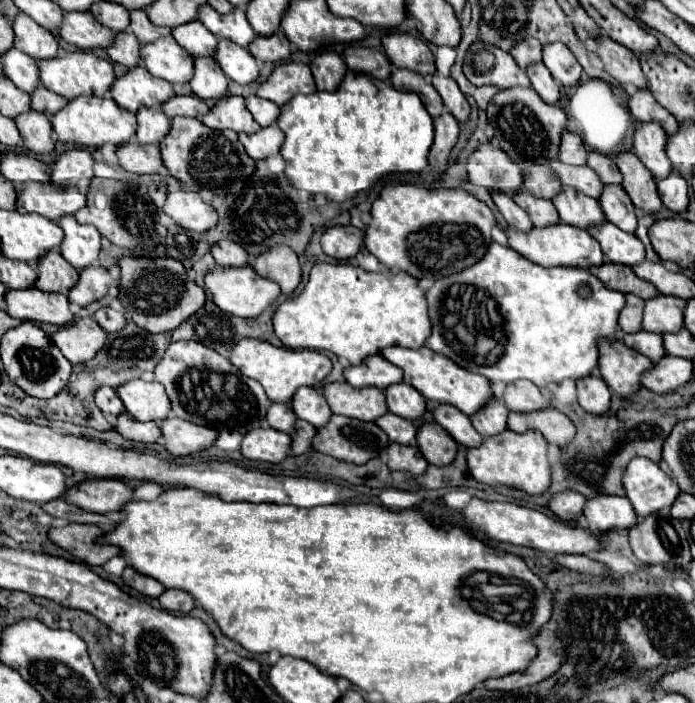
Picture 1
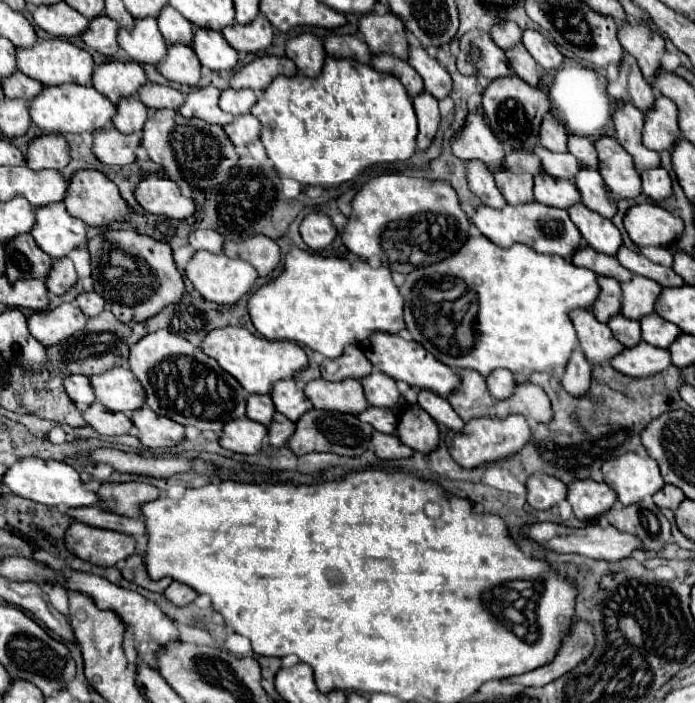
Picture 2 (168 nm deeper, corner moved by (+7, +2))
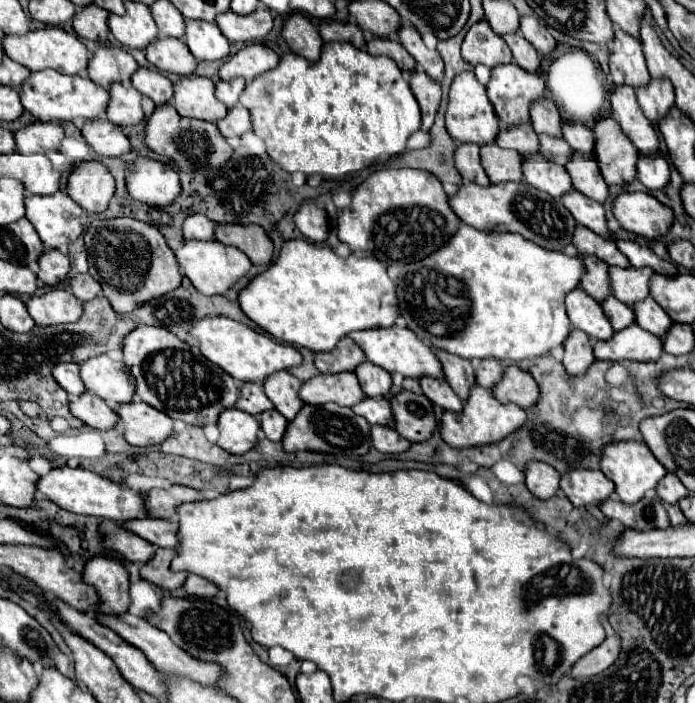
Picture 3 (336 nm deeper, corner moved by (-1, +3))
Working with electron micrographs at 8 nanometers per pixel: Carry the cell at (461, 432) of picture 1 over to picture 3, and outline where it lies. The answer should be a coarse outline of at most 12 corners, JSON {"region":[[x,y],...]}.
{"region":[[420,377],[422,393],[448,411],[462,401],[444,379]]}

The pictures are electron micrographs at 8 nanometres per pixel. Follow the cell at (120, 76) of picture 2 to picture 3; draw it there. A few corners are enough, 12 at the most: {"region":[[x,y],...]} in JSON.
{"region":[[102,45],[88,61],[88,75],[104,89],[130,83],[138,69],[120,47]]}

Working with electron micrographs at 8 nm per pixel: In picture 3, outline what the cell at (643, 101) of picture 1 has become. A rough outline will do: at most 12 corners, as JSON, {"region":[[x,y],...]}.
{"region":[[614,27],[610,73],[616,85],[650,81],[638,39]]}

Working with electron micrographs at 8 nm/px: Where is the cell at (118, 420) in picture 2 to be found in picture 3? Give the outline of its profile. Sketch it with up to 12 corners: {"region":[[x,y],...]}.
{"region":[[90,391],[70,401],[70,413],[94,429],[110,429],[118,415]]}

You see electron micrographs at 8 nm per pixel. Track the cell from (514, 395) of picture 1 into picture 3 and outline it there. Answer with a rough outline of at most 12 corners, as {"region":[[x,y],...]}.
{"region":[[494,357],[476,361],[476,383],[492,389],[504,369]]}

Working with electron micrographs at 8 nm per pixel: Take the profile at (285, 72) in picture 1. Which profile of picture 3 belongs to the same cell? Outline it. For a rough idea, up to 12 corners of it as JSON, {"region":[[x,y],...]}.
{"region":[[250,43],[220,67],[220,79],[254,79],[276,67],[278,55]]}

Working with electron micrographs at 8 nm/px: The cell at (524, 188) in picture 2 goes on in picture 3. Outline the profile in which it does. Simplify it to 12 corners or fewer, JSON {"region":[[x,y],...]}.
{"region":[[496,143],[480,145],[490,183],[522,179],[518,151]]}

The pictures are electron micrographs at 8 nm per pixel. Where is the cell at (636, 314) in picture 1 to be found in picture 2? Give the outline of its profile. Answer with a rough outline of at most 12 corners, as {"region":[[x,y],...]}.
{"region":[[598,276],[602,296],[592,314],[608,322],[620,314],[622,288],[616,280]]}

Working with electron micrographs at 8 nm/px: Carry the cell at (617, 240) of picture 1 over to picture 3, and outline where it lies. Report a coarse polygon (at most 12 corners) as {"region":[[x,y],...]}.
{"region":[[576,189],[562,203],[580,225],[610,239],[604,207]]}

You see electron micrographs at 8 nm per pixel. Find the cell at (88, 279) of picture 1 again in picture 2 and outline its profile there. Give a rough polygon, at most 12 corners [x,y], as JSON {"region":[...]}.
{"region":[[70,258],[54,260],[46,278],[52,294],[62,296],[78,282]]}

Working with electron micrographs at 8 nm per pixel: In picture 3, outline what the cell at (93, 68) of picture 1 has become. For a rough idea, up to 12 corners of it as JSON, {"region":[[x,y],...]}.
{"region":[[60,27],[4,35],[2,49],[30,71],[76,75],[90,53]]}

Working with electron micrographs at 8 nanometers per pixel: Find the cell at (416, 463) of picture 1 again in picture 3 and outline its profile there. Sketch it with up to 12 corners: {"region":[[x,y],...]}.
{"region":[[372,425],[372,445],[382,453],[402,453],[410,447],[396,429]]}

